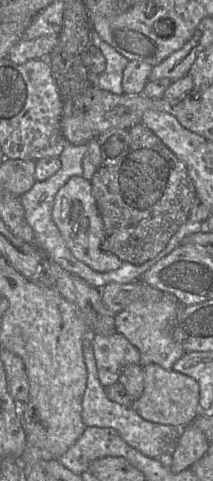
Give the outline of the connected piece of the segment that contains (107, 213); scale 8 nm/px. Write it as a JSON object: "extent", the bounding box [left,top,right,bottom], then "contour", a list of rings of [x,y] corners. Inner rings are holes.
{"extent":[91,124,196,265],"contour":[[[144,124],[129,129],[130,144],[127,154],[116,164],[98,167],[91,179],[92,193],[104,224],[101,248],[116,255],[121,261],[141,265],[157,256],[179,227],[188,220],[196,198],[194,184],[186,165]]]}

